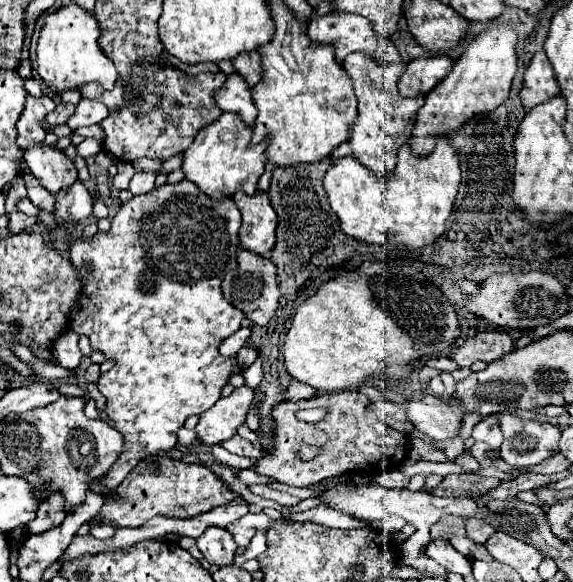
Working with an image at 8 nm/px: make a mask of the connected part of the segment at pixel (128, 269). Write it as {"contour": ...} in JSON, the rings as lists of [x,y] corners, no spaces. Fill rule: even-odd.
{"contour":[[[184,178],[176,184],[162,184],[148,194],[130,198],[118,208],[108,232],[98,232],[92,240],[78,238],[72,242],[70,260],[84,280],[84,288],[78,296],[80,308],[72,328],[78,334],[86,334],[92,348],[116,360],[116,366],[98,380],[98,390],[106,398],[106,414],[124,436],[122,456],[118,456],[114,468],[102,476],[102,484],[106,484],[110,492],[118,488],[138,460],[148,454],[172,450],[176,432],[182,428],[184,420],[214,406],[230,372],[238,370],[234,358],[224,358],[218,352],[220,342],[234,334],[246,318],[242,310],[234,308],[222,296],[224,276],[238,266],[238,228],[240,214],[232,196],[222,196],[222,200],[214,202],[198,190],[196,184]],[[86,262],[92,264],[92,274],[84,270]]]}

